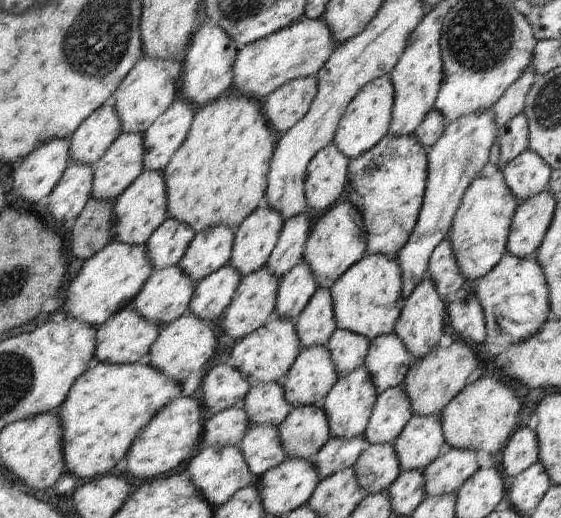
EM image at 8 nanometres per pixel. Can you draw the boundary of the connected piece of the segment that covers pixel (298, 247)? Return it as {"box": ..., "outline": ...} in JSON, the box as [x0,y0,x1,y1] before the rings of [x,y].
{"box":[265,214,309,279],"outline":[[[307,214],[296,215],[283,222],[276,246],[265,267],[278,279],[303,262],[303,252],[309,237]]]}

